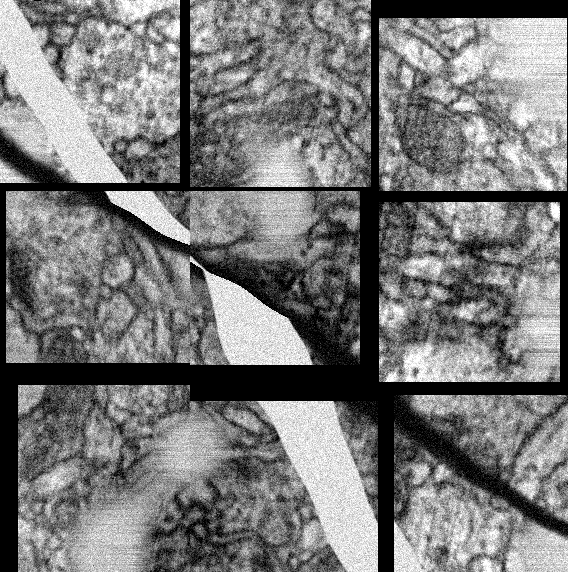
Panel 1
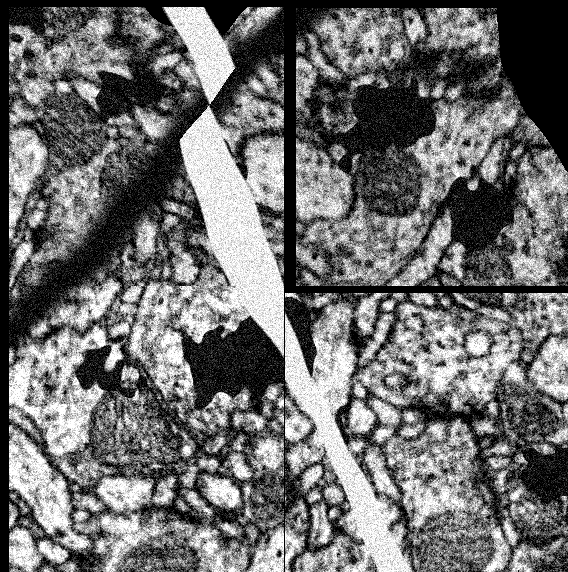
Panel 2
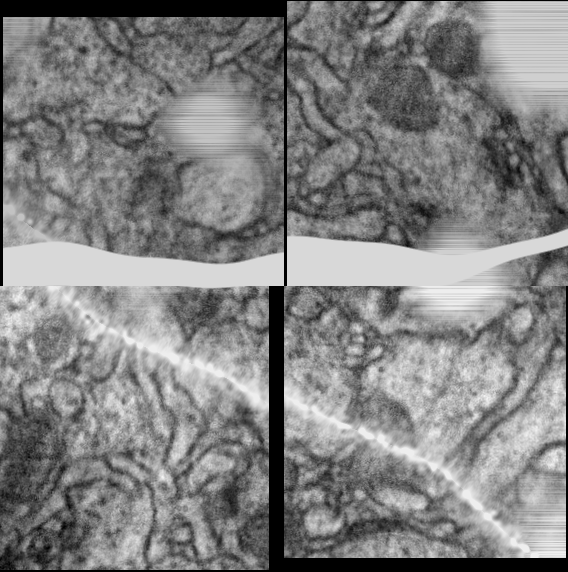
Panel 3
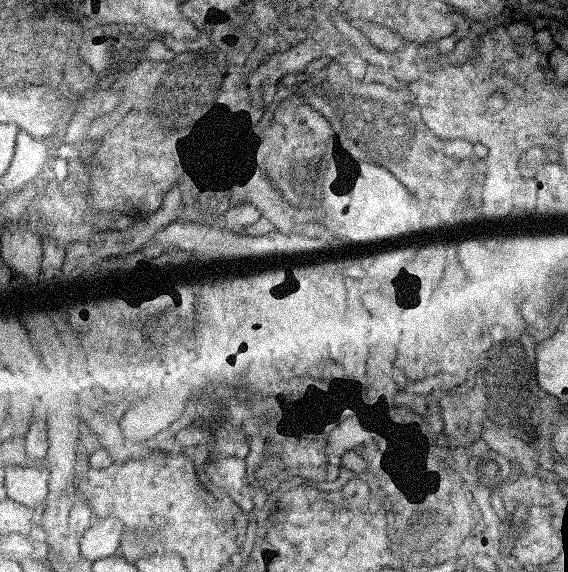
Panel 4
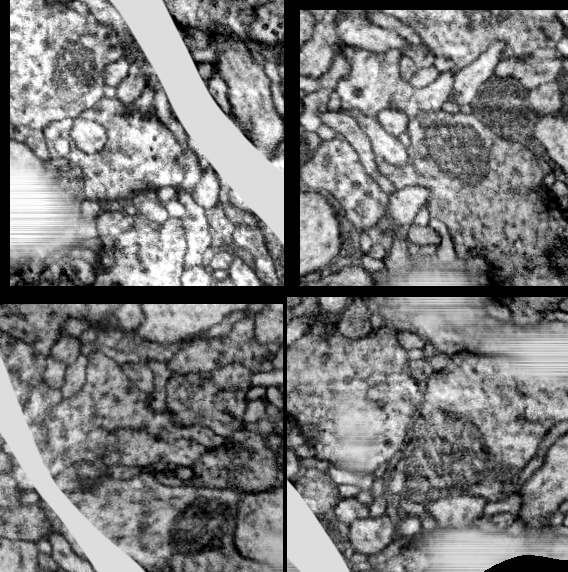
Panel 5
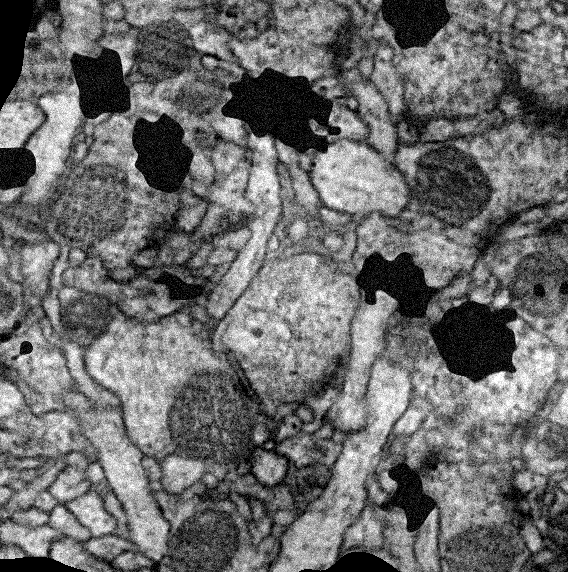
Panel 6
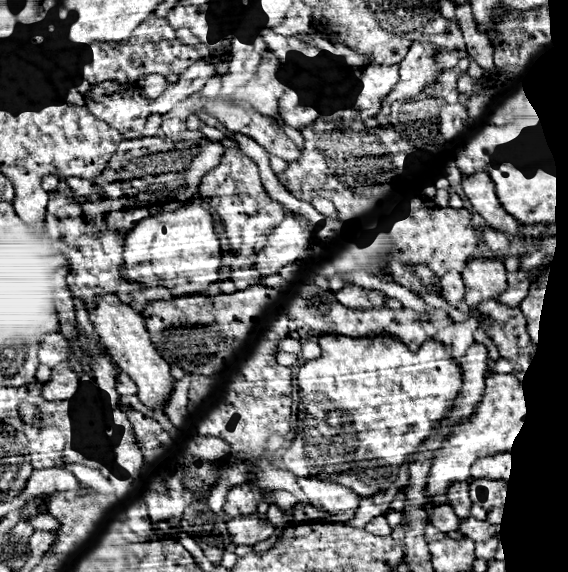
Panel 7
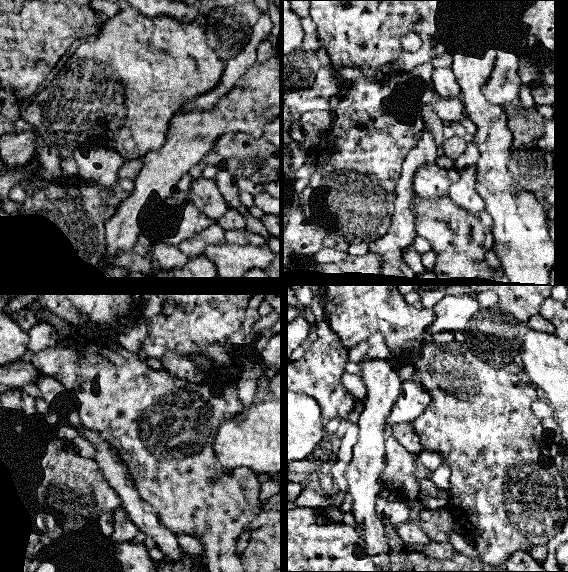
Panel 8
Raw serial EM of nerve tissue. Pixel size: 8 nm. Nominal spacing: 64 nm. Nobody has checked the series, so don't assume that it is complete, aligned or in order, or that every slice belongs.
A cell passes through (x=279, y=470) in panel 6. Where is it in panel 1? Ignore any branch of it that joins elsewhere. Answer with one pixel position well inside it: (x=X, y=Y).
(x=316, y=537)

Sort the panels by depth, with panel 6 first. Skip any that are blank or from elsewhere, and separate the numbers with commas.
6, 8, 2, 5, 3, 7, 4, 1

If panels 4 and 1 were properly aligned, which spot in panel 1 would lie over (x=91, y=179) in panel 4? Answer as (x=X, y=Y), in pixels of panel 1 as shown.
(x=523, y=217)

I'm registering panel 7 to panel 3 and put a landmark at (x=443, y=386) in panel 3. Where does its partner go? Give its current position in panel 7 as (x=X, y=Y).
(x=388, y=395)

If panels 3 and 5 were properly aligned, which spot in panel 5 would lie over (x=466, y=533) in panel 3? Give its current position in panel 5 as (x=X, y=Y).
(x=525, y=522)

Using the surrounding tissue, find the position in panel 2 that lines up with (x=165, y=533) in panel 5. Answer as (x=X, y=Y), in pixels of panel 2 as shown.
(x=420, y=180)

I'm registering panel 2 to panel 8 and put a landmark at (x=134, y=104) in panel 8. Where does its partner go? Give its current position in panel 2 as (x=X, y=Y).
(x=85, y=433)

